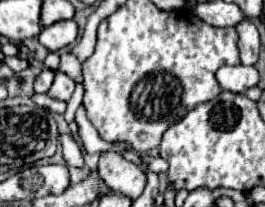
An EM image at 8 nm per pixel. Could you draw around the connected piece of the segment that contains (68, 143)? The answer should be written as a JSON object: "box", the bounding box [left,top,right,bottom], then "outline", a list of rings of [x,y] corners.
{"box":[61,134,83,168],"outline":[[[63,134],[61,136],[61,144],[63,144],[63,158],[65,158],[65,164],[67,166],[73,166],[73,168],[83,168],[83,152],[79,148],[79,144],[69,136],[69,134]]]}

